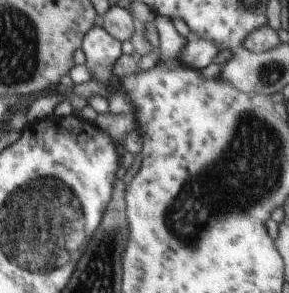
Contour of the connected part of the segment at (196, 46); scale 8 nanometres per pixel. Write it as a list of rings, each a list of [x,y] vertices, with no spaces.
[[[191,32],[186,46],[178,53],[176,61],[181,68],[200,70],[212,63],[218,52],[219,49],[213,42],[198,38]]]

